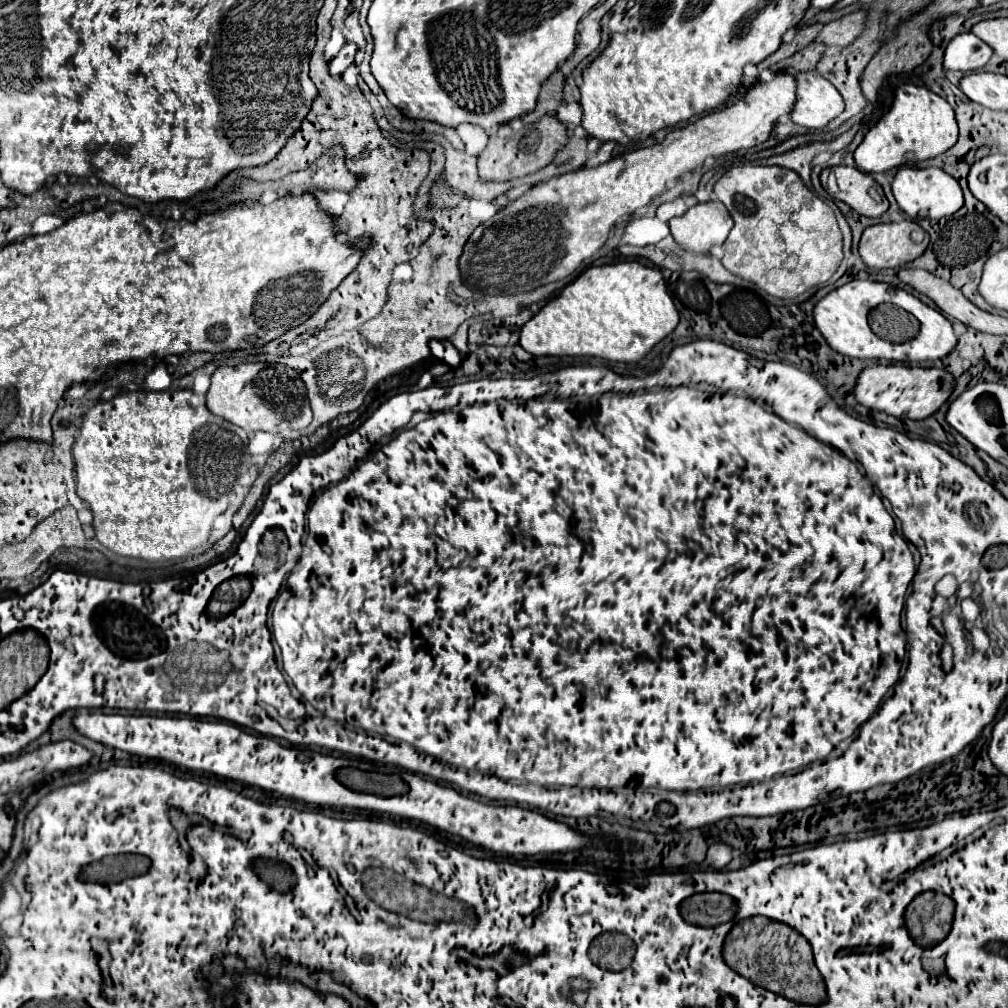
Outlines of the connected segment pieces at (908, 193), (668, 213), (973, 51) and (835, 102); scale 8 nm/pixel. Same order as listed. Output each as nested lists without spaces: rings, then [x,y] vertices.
[[[901,167],[893,179],[893,195],[899,203],[899,207],[911,217],[911,219],[941,219],[949,217],[955,211],[963,207],[963,191],[951,175],[947,175],[941,169],[913,169],[913,167]]]
[[[689,195],[689,197],[679,197],[679,199],[671,201],[671,203],[659,205],[659,207],[657,207],[657,217],[659,217],[661,221],[669,221],[669,219],[673,219],[673,217],[685,215],[685,211],[691,209],[693,205],[697,205],[697,199],[695,199],[693,195]]]
[[[961,33],[945,49],[945,69],[977,71],[983,69],[993,57],[993,49],[977,35]]]
[[[805,71],[797,73],[797,103],[791,121],[807,129],[823,129],[845,109],[841,93],[825,79]]]

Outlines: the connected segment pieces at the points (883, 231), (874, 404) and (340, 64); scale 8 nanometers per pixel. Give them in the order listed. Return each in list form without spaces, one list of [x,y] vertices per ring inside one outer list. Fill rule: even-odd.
[[[899,221],[899,223],[877,223],[863,231],[859,243],[859,255],[867,267],[887,269],[901,267],[919,255],[929,245],[929,235],[923,233],[921,241],[915,241],[911,233],[919,229],[915,221]]]
[[[873,365],[865,367],[855,385],[855,397],[869,409],[885,411],[893,417],[927,419],[953,393],[955,379],[949,371],[937,367],[907,367],[907,365]]]
[[[347,43],[347,45],[335,55],[335,59],[329,63],[331,75],[341,75],[341,73],[355,61],[355,53],[357,53],[357,45],[355,45],[355,43]]]

